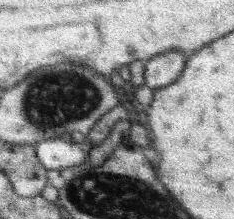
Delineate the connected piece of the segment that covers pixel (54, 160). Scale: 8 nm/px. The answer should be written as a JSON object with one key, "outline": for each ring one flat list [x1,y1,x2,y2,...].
{"outline":[[62,139,45,140,36,144,36,157,46,170,59,170,84,164,90,150,96,147,92,143,67,143]]}

